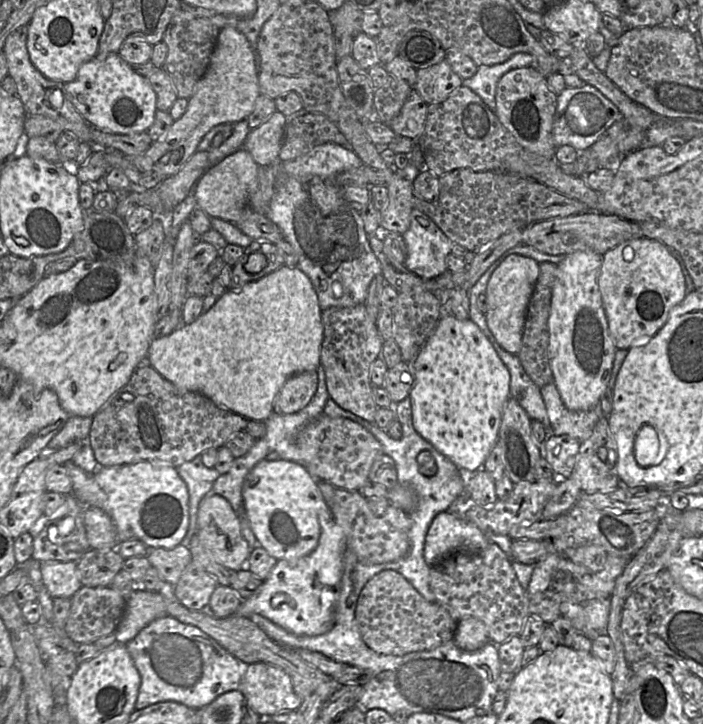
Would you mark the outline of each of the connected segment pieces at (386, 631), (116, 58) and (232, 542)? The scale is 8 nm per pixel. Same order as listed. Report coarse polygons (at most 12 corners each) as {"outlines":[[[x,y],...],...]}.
{"outlines":[[[395,570],[362,588],[355,621],[375,652],[454,637],[456,620]],[[119,53],[64,84],[95,128],[146,132],[157,96]],[[203,497],[196,534],[220,565],[244,569],[252,548],[224,497]]]}

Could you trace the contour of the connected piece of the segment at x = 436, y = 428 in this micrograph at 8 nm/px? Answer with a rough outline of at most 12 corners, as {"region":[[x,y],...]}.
{"region":[[471,319],[411,364],[415,430],[459,469],[497,442],[510,373]]}

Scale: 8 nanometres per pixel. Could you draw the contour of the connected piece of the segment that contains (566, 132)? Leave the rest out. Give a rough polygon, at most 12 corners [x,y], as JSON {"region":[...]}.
{"region":[[590,84],[557,96],[555,147],[579,153],[616,121],[618,108]]}

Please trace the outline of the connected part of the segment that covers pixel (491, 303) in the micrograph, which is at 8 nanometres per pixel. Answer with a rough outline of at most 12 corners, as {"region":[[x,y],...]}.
{"region":[[510,254],[488,281],[487,325],[521,350],[540,264]]}

